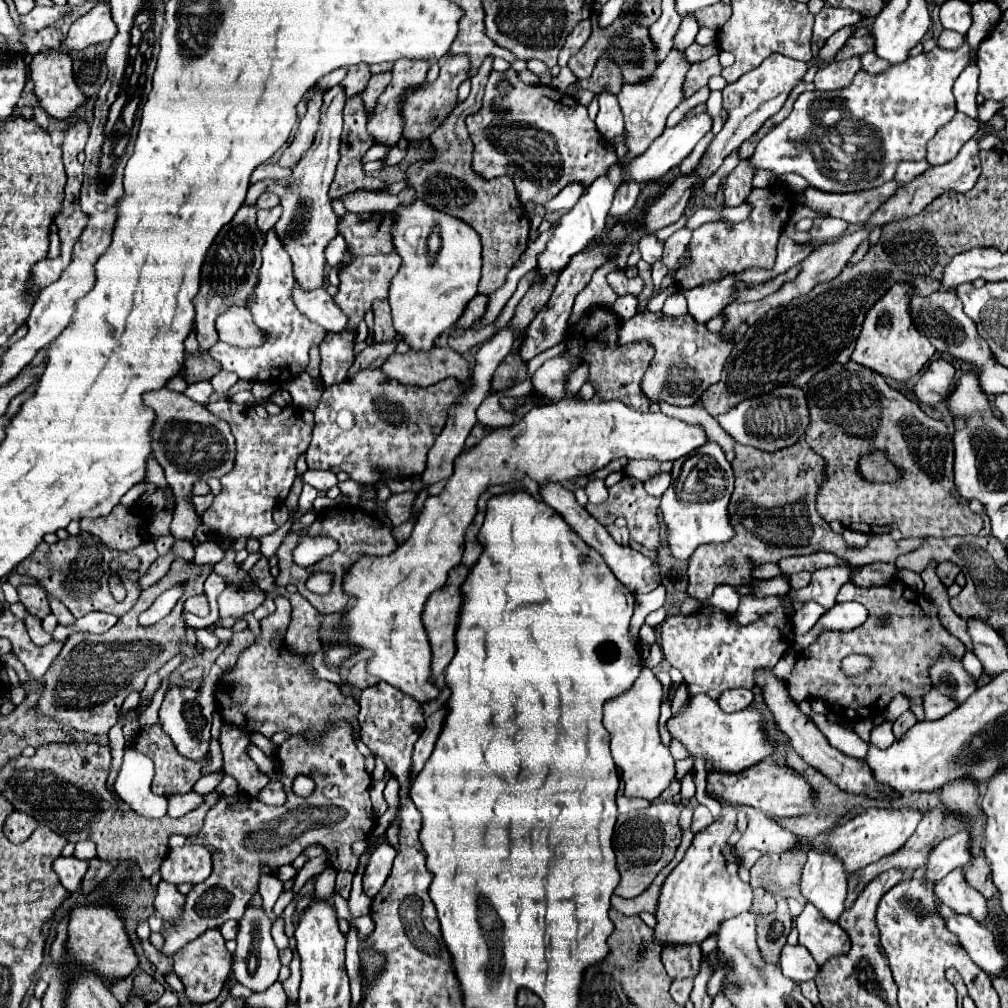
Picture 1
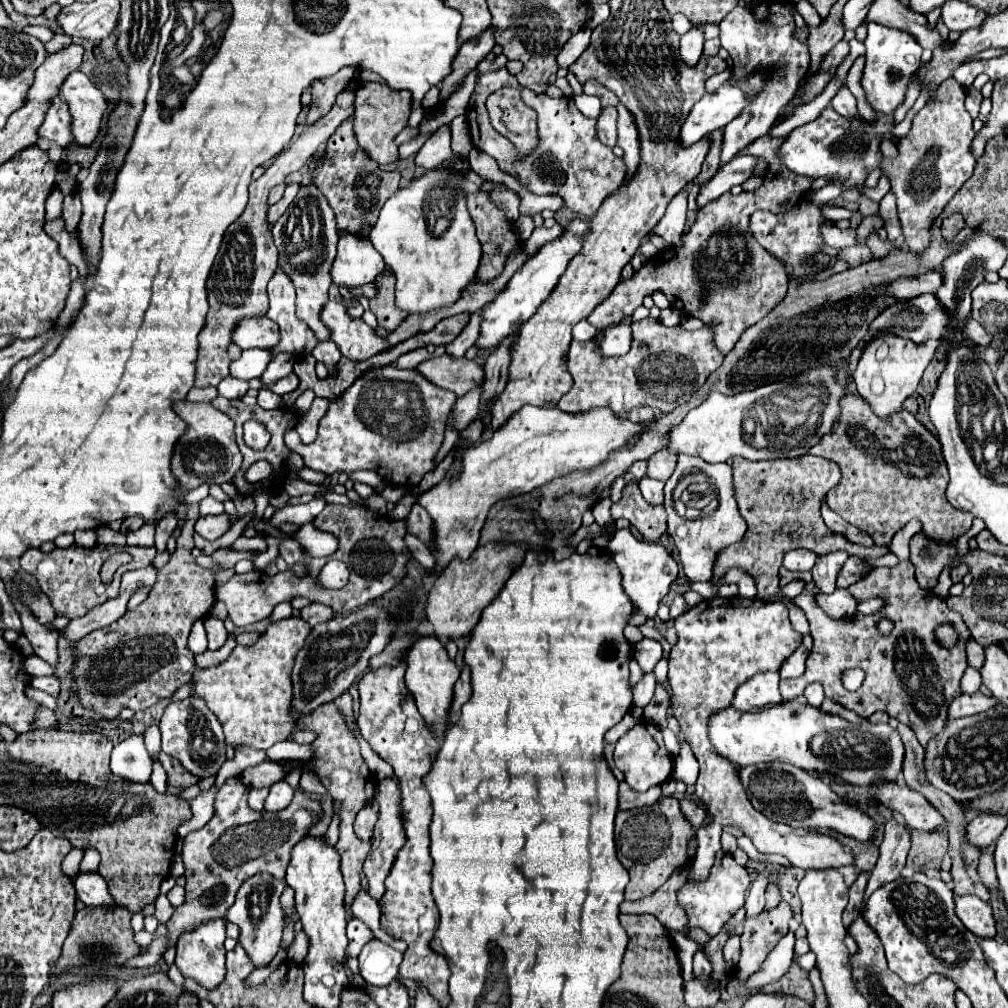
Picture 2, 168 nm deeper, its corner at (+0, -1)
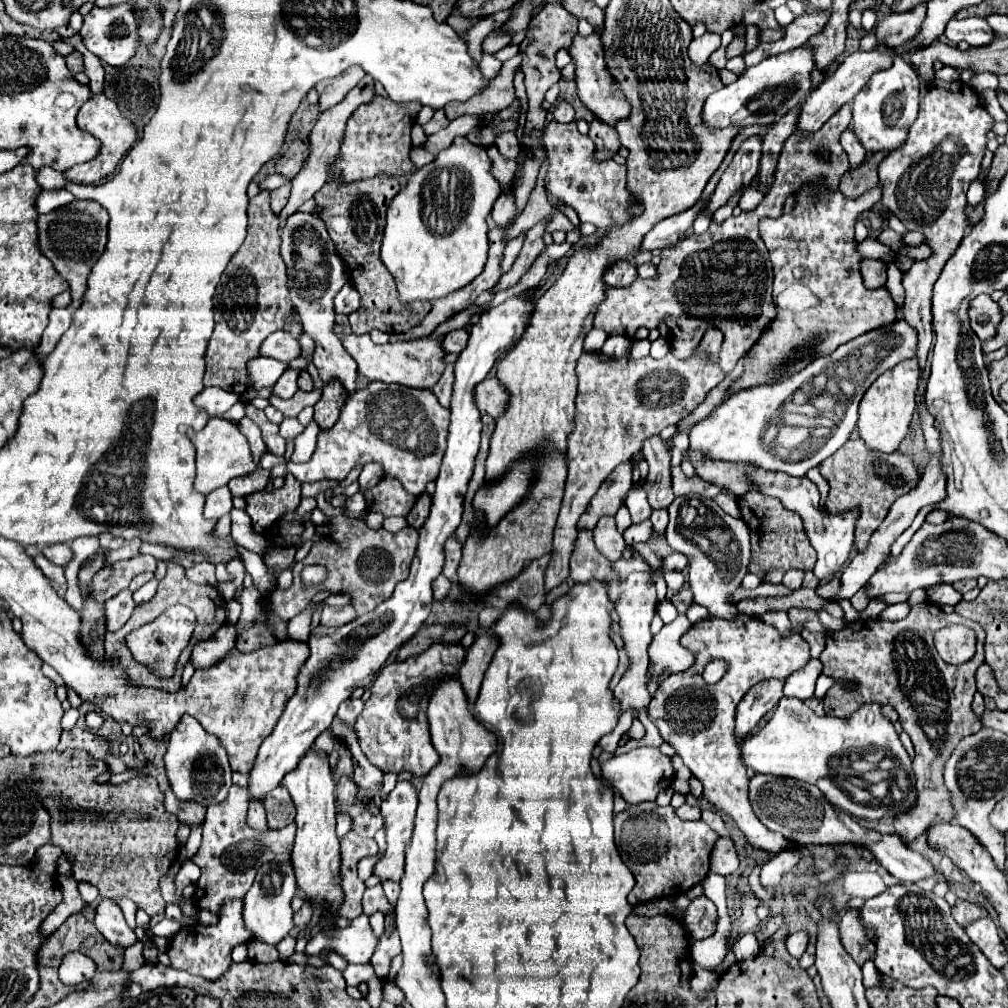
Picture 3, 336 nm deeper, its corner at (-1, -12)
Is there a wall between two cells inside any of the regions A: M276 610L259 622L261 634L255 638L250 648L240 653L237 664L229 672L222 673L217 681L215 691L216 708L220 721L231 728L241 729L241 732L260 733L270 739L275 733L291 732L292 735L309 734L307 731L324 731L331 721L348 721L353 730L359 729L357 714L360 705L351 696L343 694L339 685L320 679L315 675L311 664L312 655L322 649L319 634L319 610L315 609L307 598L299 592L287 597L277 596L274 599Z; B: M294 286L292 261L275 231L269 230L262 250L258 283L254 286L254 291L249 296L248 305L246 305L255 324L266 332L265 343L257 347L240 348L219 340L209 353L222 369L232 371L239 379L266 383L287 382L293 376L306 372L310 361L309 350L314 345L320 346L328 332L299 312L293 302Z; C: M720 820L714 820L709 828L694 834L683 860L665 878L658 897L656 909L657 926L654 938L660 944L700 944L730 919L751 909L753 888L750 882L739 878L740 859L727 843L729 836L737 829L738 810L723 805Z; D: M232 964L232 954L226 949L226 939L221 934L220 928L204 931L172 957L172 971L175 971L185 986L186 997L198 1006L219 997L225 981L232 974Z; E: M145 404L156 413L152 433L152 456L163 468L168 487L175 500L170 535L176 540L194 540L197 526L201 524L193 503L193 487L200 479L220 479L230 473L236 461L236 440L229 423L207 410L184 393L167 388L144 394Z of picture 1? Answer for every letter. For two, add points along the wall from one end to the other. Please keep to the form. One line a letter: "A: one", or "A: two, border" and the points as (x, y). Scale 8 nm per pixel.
A: two, border (288, 599), (291, 618), (284, 634), (284, 644), (291, 651), (311, 655)
B: one
C: one
D: one
E: one

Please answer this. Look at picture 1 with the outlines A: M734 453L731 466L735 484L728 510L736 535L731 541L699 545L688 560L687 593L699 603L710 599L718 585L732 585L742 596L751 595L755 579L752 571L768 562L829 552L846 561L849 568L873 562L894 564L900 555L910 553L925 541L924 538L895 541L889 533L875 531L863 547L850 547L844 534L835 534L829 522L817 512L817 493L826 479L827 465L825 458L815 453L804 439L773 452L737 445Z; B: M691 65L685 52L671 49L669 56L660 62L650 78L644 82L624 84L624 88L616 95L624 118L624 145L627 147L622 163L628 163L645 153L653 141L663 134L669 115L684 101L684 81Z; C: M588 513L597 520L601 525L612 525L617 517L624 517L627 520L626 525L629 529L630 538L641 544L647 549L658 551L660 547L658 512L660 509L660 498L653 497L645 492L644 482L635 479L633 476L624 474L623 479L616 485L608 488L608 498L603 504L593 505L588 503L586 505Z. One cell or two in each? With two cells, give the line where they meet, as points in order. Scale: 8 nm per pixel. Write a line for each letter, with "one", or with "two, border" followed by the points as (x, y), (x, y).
A: one
B: one
C: one

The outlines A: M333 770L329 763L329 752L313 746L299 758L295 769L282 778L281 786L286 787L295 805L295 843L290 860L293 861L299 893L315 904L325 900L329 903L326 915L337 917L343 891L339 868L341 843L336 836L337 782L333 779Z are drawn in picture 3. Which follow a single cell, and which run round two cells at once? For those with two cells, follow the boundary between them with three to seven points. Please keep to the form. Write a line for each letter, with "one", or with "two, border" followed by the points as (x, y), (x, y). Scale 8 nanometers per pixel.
A: one

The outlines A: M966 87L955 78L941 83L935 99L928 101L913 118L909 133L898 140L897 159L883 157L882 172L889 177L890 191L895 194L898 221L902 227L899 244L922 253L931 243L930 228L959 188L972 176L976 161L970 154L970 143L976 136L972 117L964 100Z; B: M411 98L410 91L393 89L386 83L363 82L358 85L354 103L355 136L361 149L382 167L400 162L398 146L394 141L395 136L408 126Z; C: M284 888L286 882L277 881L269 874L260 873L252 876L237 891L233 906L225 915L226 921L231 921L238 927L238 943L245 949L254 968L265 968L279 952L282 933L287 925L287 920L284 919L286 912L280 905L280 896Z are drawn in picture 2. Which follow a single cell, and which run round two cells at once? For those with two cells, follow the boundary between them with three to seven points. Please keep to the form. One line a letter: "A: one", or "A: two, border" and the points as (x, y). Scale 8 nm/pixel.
A: one
B: one
C: one

